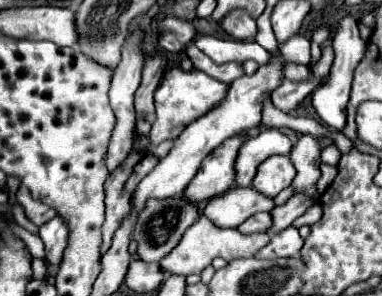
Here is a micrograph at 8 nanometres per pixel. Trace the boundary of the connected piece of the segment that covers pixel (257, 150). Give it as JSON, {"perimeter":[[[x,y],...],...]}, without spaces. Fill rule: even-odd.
{"perimeter":[[[264,129],[260,135],[248,139],[238,151],[236,159],[236,185],[248,187],[262,161],[272,155],[290,155],[292,141],[278,129]]]}

